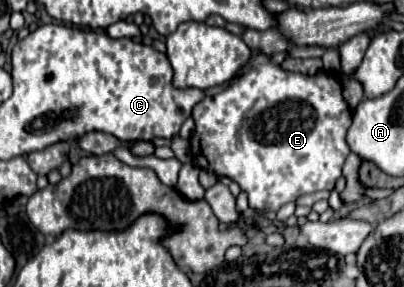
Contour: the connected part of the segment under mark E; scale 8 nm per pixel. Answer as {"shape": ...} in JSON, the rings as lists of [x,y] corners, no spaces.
{"shape":[[[253,52],[251,62],[245,68],[241,68],[239,80],[233,86],[229,86],[227,90],[215,94],[215,96],[201,100],[193,110],[193,120],[195,120],[195,130],[191,134],[191,150],[193,150],[195,164],[199,164],[199,168],[203,168],[203,170],[215,172],[217,176],[225,176],[225,178],[237,182],[249,198],[249,208],[253,208],[257,214],[265,214],[271,210],[277,212],[281,206],[285,206],[287,202],[293,202],[297,196],[303,196],[303,194],[313,194],[317,190],[333,190],[335,180],[341,176],[343,162],[345,162],[347,154],[351,152],[345,142],[345,132],[351,126],[351,110],[341,96],[341,84],[337,82],[335,74],[319,72],[317,76],[305,76],[305,74],[297,74],[297,72],[287,72],[287,70],[281,70],[277,64],[273,64],[269,60],[269,56],[265,56],[261,52],[259,54]]]}

